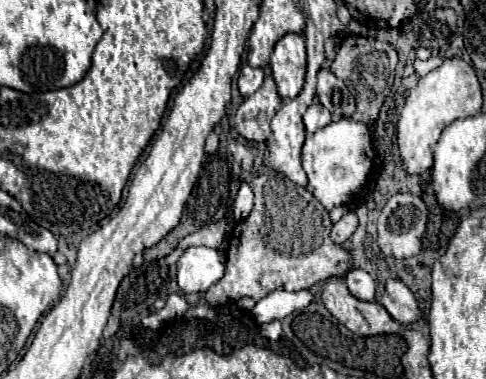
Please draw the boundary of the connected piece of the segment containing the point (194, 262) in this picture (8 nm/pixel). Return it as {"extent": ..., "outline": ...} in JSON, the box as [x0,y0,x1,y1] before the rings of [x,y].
{"extent":[178,247,226,295],"outline":[[[190,247],[178,259],[178,287],[186,295],[206,293],[224,277],[226,257],[208,247]]]}

